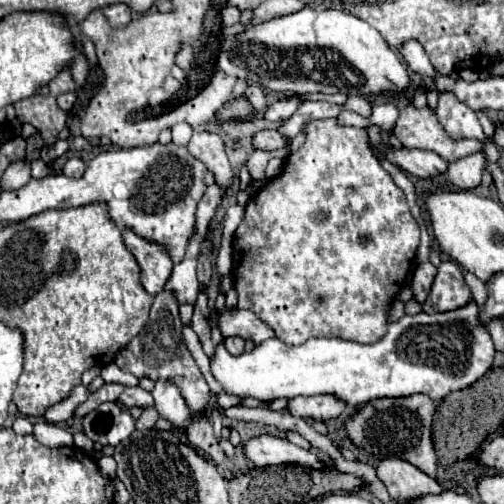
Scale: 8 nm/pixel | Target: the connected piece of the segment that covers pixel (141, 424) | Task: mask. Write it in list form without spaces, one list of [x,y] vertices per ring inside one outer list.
[[[146,407],[146,409],[142,411],[142,415],[140,415],[140,419],[136,421],[136,427],[138,427],[138,429],[152,429],[158,419],[160,419],[160,417],[158,417],[158,411],[156,411],[154,407]]]

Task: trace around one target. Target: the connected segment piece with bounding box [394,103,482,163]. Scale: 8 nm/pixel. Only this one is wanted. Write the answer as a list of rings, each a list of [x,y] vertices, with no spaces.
[[[412,103],[404,105],[400,111],[400,121],[394,127],[394,135],[408,149],[430,149],[438,153],[446,163],[458,161],[482,149],[480,141],[474,139],[454,141],[452,137],[446,137],[446,131],[438,121],[436,111],[430,109],[428,105],[422,109],[414,107]]]

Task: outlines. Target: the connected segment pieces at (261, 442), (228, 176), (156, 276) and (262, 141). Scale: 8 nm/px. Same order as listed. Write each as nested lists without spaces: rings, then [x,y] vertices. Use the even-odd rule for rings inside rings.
[[[276,435],[252,437],[250,441],[242,445],[242,451],[256,467],[284,465],[284,463],[296,463],[304,467],[322,467],[322,461],[318,459],[318,455]]]
[[[194,131],[188,143],[188,151],[198,161],[202,161],[208,167],[208,171],[212,171],[217,185],[230,187],[230,181],[234,179],[234,171],[228,163],[222,135],[212,131]]]
[[[122,229],[122,237],[126,241],[126,247],[130,249],[130,253],[136,257],[136,261],[140,265],[142,287],[150,295],[158,295],[164,289],[164,285],[172,273],[172,261],[168,257],[166,249],[162,245],[156,245],[156,243],[150,243],[150,241],[138,237],[130,229]]]
[[[270,129],[270,131],[256,133],[252,137],[252,145],[254,149],[260,149],[260,151],[276,151],[286,145],[286,139],[276,129]]]

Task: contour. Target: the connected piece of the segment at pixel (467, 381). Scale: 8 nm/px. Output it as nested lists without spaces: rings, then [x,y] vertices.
[[[470,301],[468,305],[446,313],[422,311],[418,315],[404,315],[396,323],[388,323],[386,335],[370,345],[336,339],[336,337],[328,337],[328,339],[320,337],[320,339],[308,339],[306,343],[296,347],[274,337],[254,347],[252,353],[242,353],[234,357],[220,343],[216,347],[216,355],[210,359],[210,365],[212,365],[212,375],[228,395],[254,397],[260,401],[272,401],[278,397],[292,399],[298,395],[334,395],[350,407],[360,407],[374,399],[410,397],[416,393],[426,393],[430,399],[440,401],[452,391],[474,385],[486,371],[492,369],[494,355],[496,349],[488,333],[488,327],[480,319],[476,301]]]

